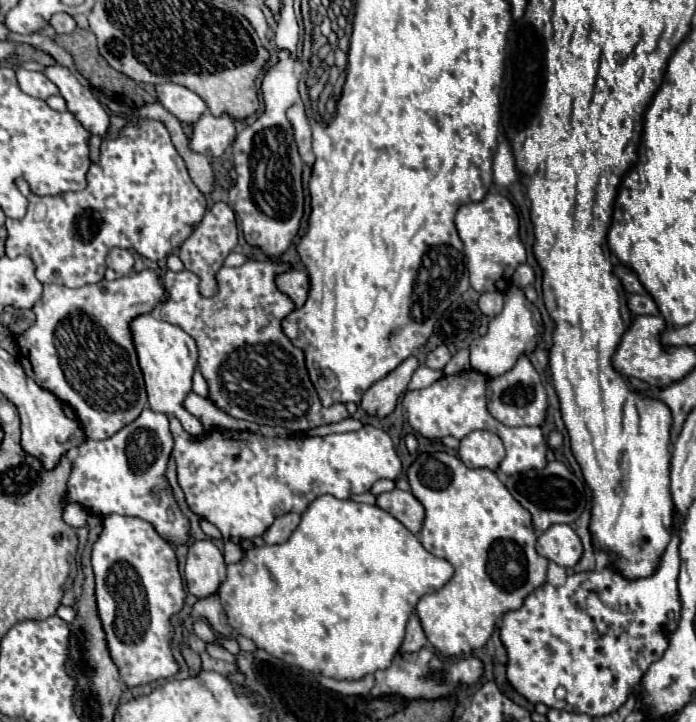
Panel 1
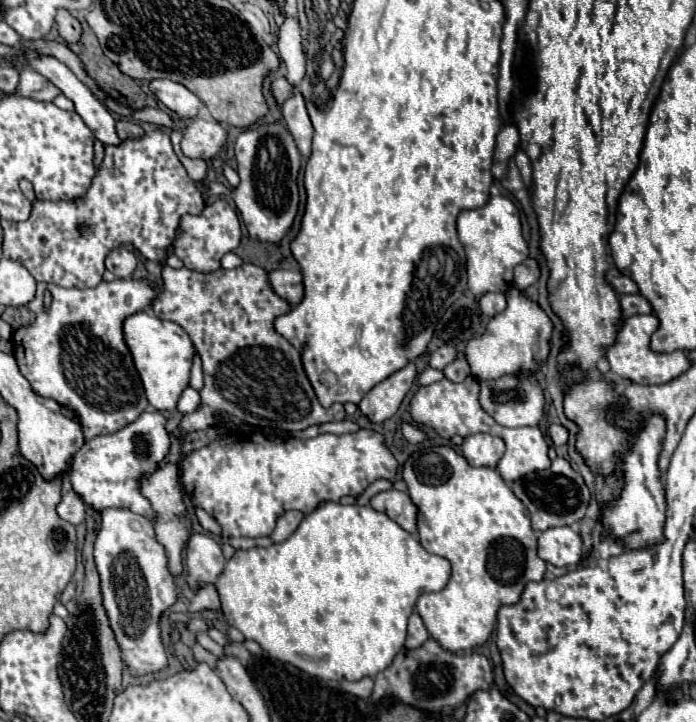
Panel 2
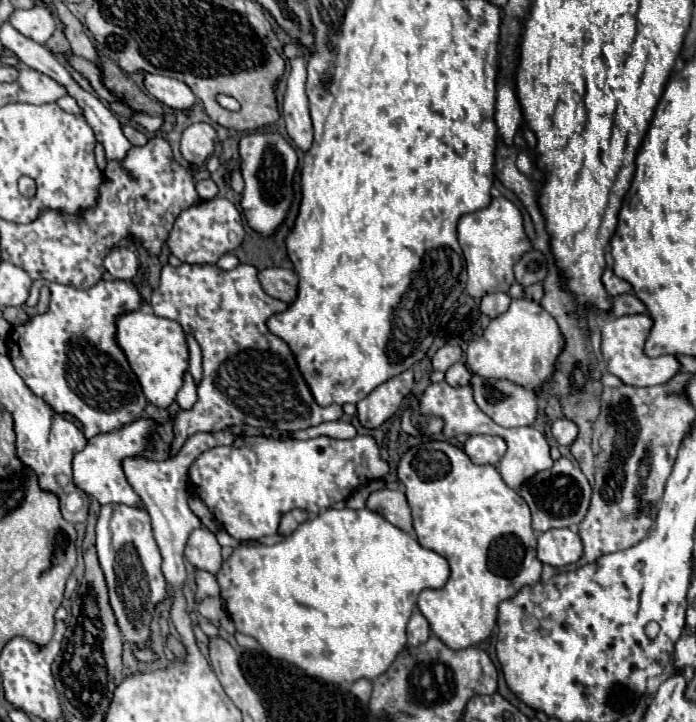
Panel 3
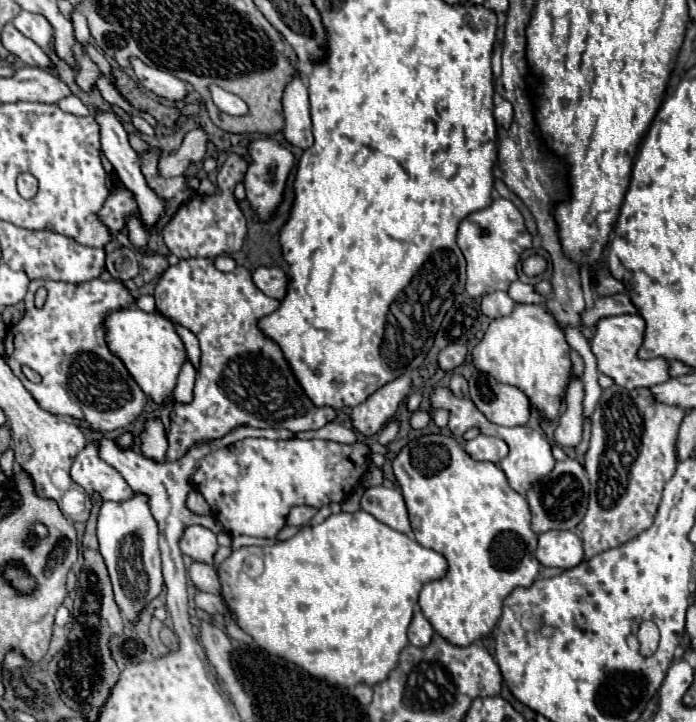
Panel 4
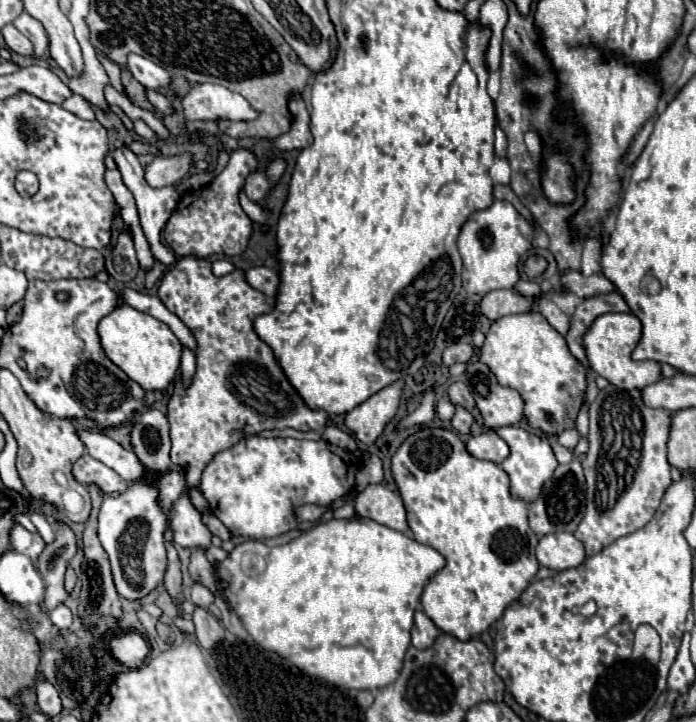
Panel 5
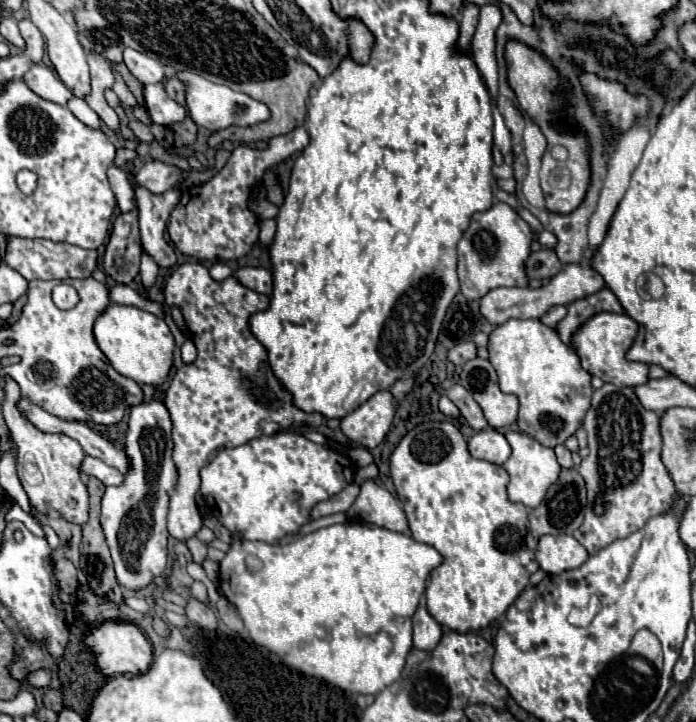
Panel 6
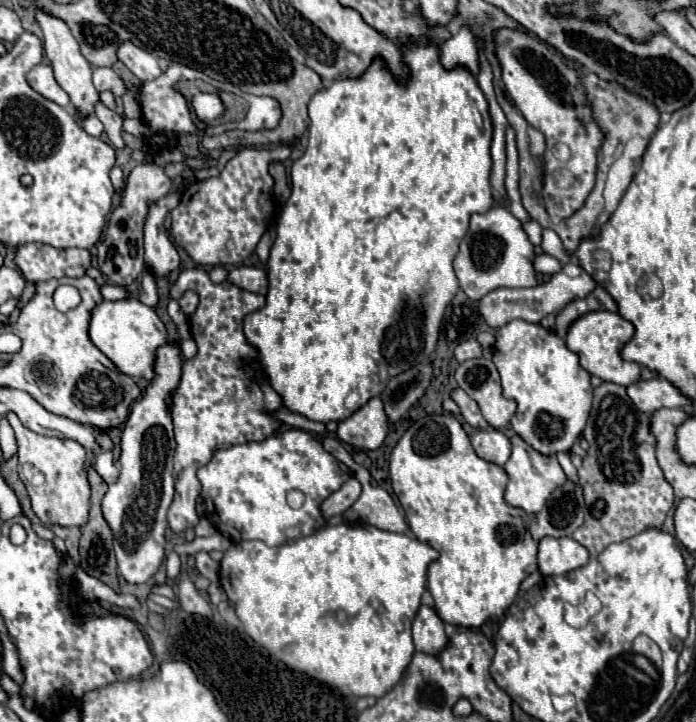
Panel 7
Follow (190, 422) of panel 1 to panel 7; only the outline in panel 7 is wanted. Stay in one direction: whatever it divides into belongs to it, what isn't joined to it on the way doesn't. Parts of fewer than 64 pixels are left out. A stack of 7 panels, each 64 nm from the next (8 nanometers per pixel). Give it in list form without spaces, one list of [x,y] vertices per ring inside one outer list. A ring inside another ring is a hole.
[[[136,298],[120,300],[120,302],[104,300],[100,306],[96,306],[96,310],[92,310],[90,338],[94,346],[102,350],[122,374],[132,378],[152,380],[156,376],[156,370],[154,370],[156,350],[168,344],[168,330],[158,318],[158,314]]]

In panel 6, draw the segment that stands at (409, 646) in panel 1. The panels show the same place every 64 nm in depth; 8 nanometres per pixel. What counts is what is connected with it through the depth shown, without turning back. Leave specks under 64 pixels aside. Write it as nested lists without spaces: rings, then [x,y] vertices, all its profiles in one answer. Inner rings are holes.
[[[424,606],[414,612],[412,622],[414,622],[414,648],[432,650],[432,646],[440,642],[440,634],[442,634],[440,624],[428,614]]]

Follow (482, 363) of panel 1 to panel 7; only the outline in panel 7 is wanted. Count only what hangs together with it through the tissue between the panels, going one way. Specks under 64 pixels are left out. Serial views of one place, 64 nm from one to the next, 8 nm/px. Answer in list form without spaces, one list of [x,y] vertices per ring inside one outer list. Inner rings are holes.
[[[512,320],[506,326],[498,328],[496,332],[492,362],[500,372],[504,396],[514,398],[518,404],[518,410],[510,420],[514,432],[542,454],[570,452],[572,444],[580,438],[588,420],[588,412],[592,406],[592,384],[590,374],[584,368],[580,368],[578,356],[568,350],[566,342],[540,324],[532,324],[526,320]]]

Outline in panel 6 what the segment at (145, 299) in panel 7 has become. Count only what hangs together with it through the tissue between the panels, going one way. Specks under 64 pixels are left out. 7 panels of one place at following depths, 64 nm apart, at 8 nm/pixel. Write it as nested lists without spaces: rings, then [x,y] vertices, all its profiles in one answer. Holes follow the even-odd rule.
[[[142,250],[142,264],[140,264],[140,276],[142,276],[142,282],[144,282],[144,288],[148,290],[154,280],[156,280],[156,274],[158,274],[158,264],[154,262],[152,256],[148,256],[144,250]]]

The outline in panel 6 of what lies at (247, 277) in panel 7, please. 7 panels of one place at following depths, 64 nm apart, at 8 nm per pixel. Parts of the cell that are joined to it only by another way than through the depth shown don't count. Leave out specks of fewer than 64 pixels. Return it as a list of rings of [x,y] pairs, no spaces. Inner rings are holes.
[[[240,268],[234,274],[246,288],[258,294],[272,294],[272,272],[266,268]]]

